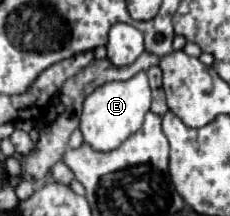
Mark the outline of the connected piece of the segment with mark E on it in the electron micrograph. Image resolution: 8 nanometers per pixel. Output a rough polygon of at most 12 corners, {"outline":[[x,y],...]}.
{"outline":[[145,72],[83,102],[83,142],[115,150],[151,108]]}

